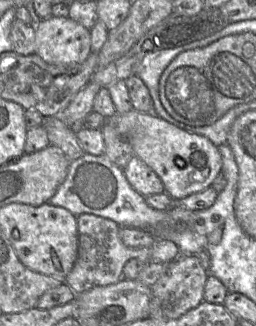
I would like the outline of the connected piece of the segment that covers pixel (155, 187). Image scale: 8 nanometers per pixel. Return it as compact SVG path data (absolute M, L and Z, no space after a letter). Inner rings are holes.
M134 156L123 170L133 189L144 197L165 192L161 178L139 157Z

